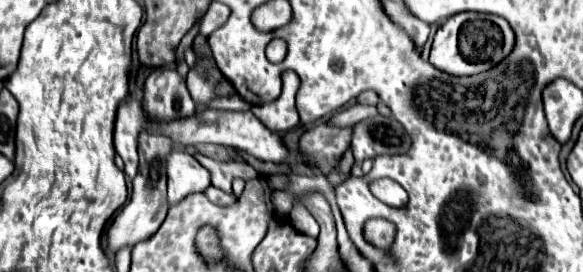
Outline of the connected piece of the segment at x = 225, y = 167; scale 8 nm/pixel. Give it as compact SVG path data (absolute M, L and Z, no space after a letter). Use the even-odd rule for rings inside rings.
M196 155L196 159L212 173L212 185L226 191L226 193L232 193L232 179L236 179L236 177L240 177L240 179L258 177L256 169L252 169L244 161L218 162L210 159L210 157L204 157L204 155Z

